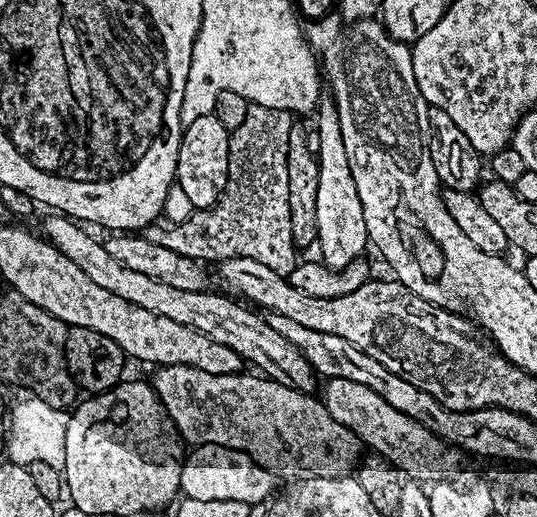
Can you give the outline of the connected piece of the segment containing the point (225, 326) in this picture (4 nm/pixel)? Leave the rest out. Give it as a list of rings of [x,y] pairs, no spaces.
[[[56,212],[47,216],[51,217],[43,221],[42,236],[53,247],[57,247],[61,255],[73,259],[73,263],[77,263],[77,267],[81,267],[81,271],[85,271],[85,275],[89,275],[93,283],[105,287],[105,291],[113,291],[113,295],[121,295],[121,299],[137,303],[137,307],[145,307],[145,311],[153,311],[153,315],[165,315],[165,319],[173,319],[173,323],[185,323],[185,327],[193,327],[201,331],[201,335],[209,335],[209,339],[225,343],[225,347],[233,347],[233,351],[237,351],[237,355],[248,366],[256,365],[251,367],[270,381],[276,381],[290,389],[299,389],[303,393],[314,390],[317,374],[309,359],[305,359],[305,355],[301,355],[301,351],[297,351],[297,347],[293,347],[293,343],[289,343],[285,335],[273,331],[273,327],[267,325],[266,316],[260,315],[242,300],[223,291],[181,291],[177,287],[169,287],[169,283],[149,279],[149,275],[141,275],[141,271],[129,271],[129,267],[121,267],[121,263],[117,263],[117,259],[109,255],[102,240],[90,237],[86,233],[88,230],[80,222]]]

